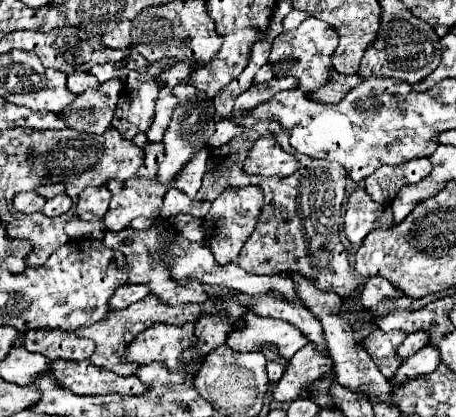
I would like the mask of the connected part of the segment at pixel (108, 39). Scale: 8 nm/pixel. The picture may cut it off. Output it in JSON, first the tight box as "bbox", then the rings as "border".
{"bbox":[103,21,129,49],"border":[[[121,21],[113,31],[103,33],[103,45],[111,49],[127,49],[129,47],[129,21]]]}

